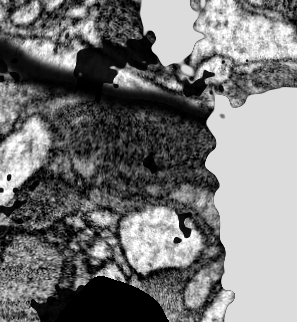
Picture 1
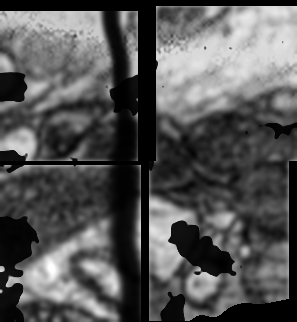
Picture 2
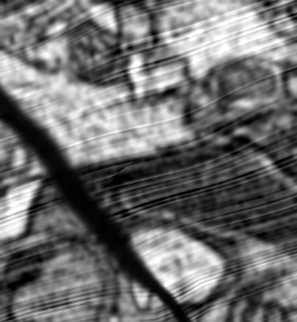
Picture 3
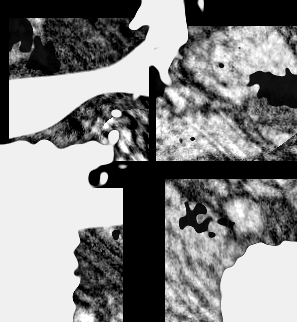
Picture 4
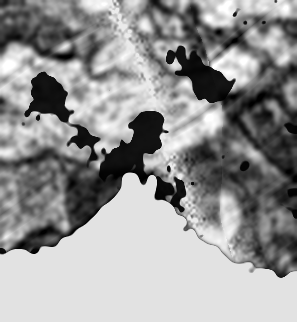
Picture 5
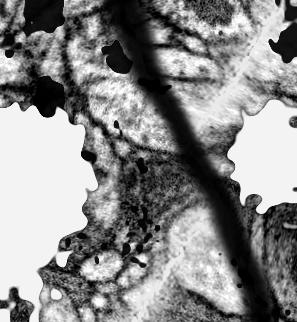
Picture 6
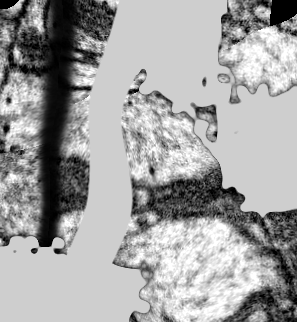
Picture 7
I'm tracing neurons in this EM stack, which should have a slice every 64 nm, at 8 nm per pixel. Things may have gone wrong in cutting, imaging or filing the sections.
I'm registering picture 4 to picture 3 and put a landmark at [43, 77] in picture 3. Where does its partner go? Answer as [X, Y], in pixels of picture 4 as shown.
[231, 240]

